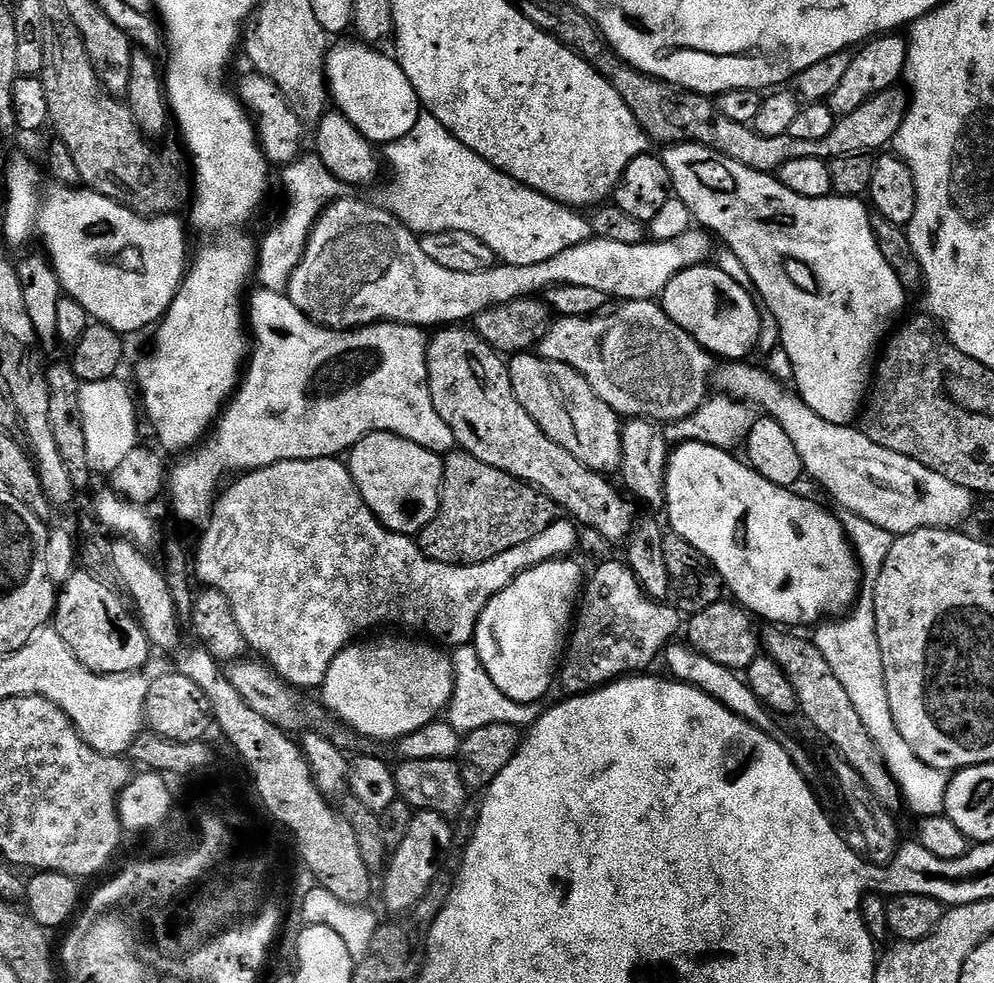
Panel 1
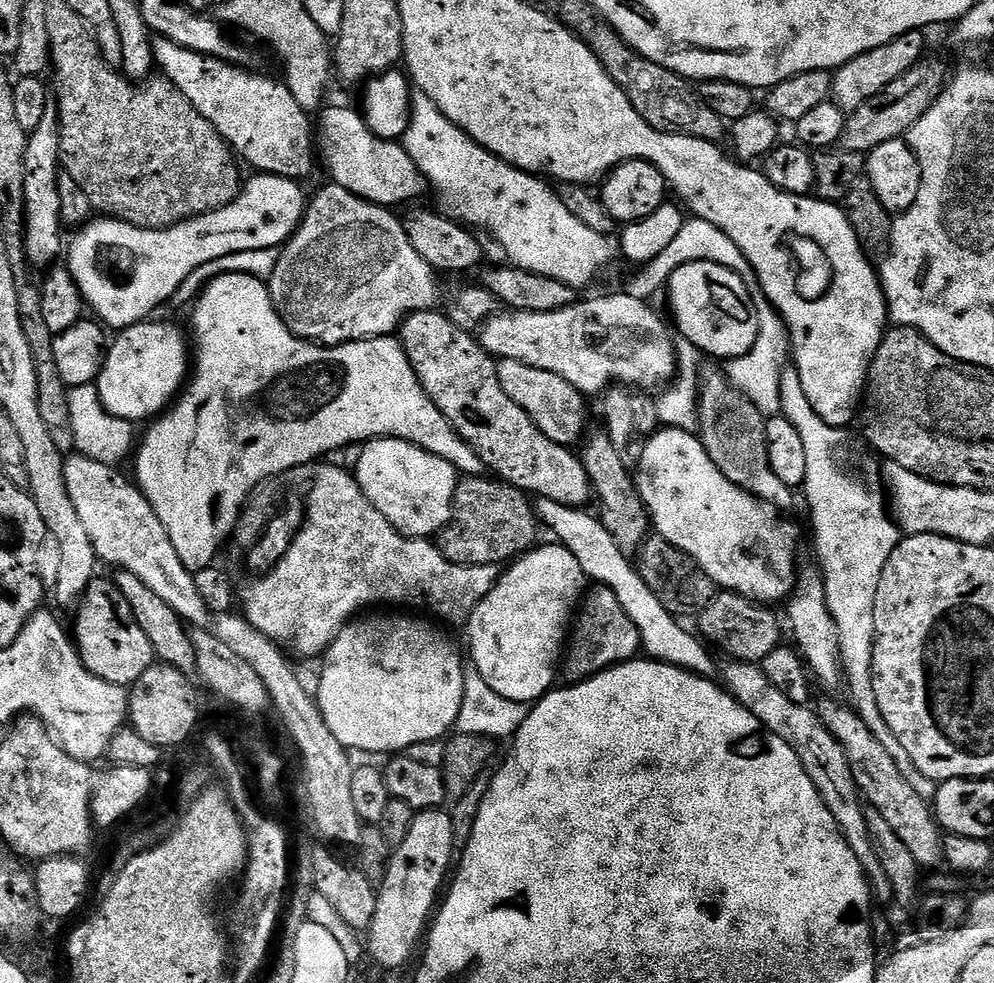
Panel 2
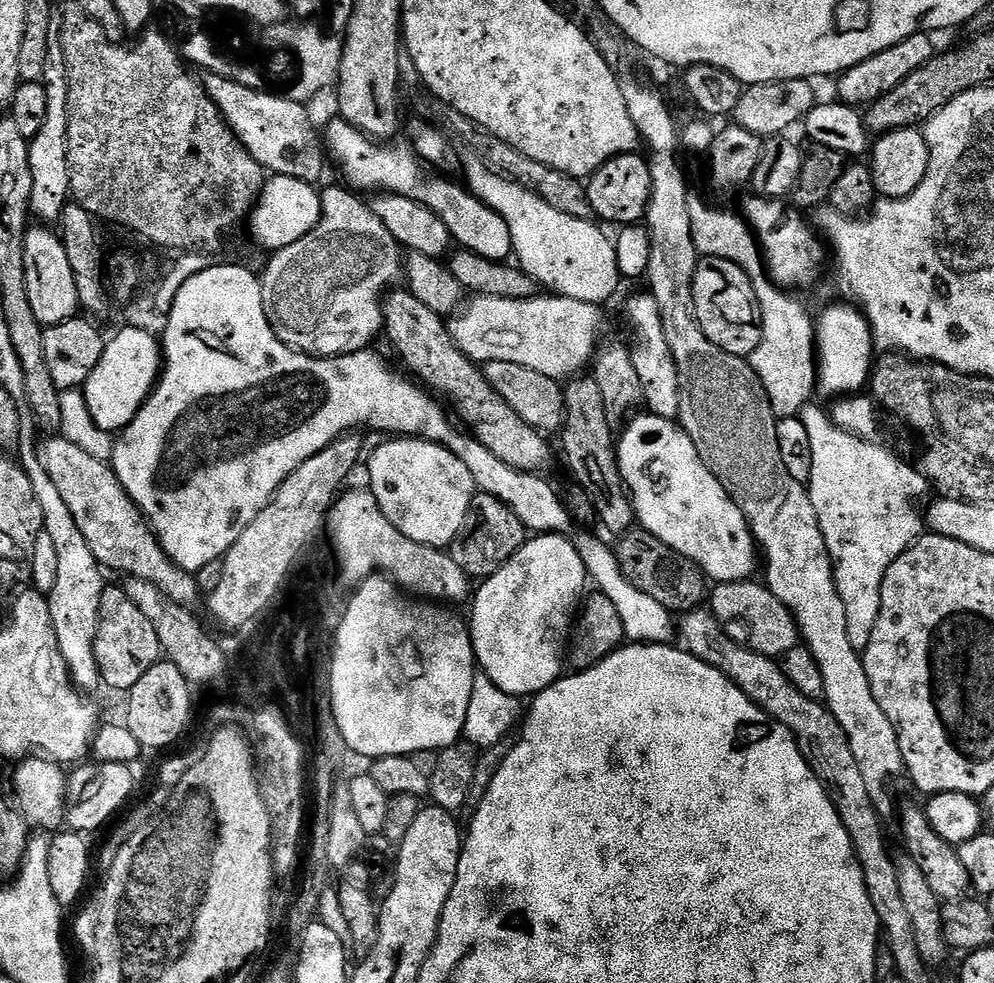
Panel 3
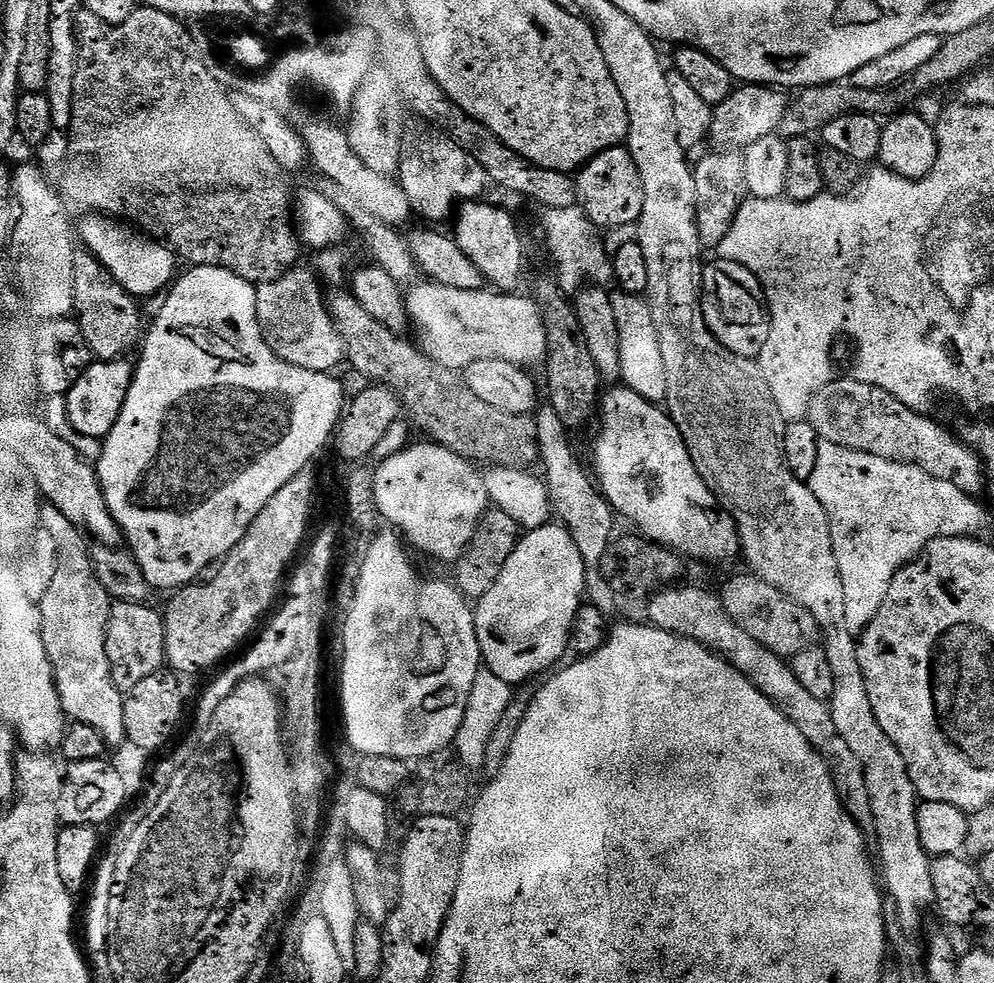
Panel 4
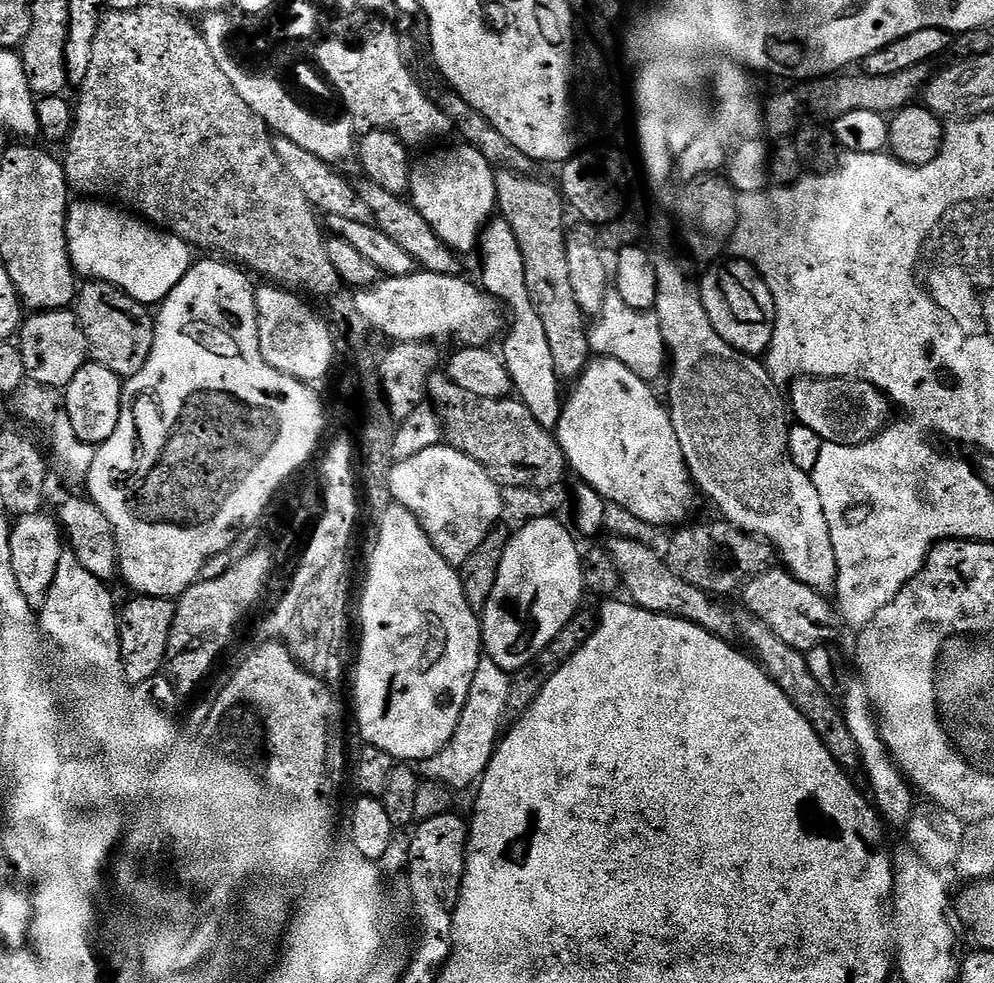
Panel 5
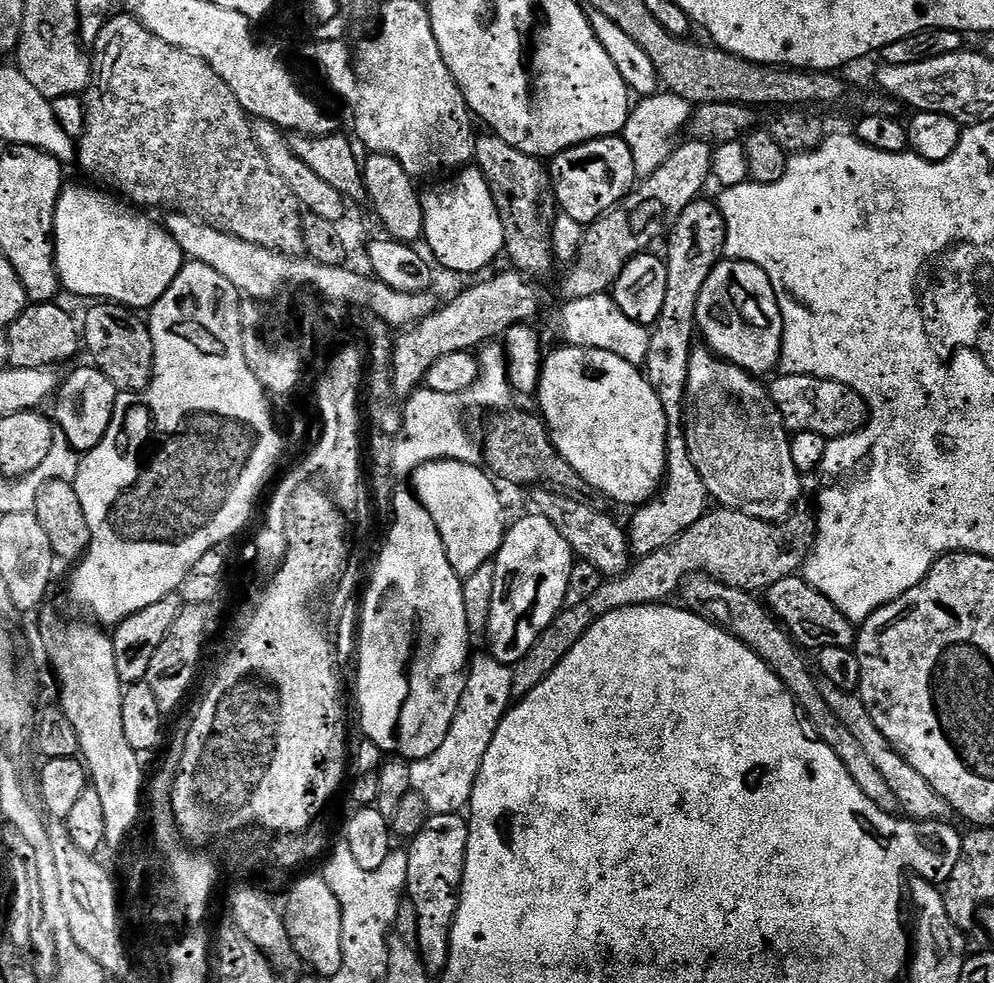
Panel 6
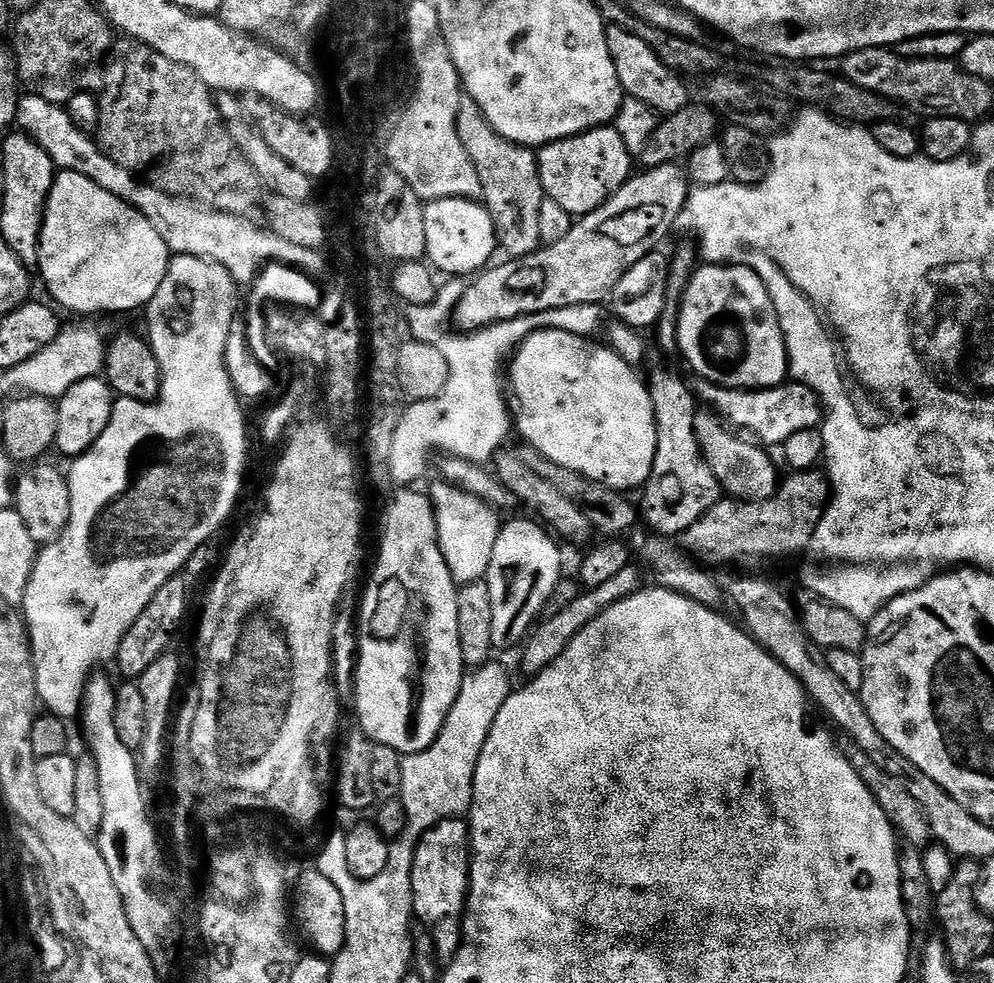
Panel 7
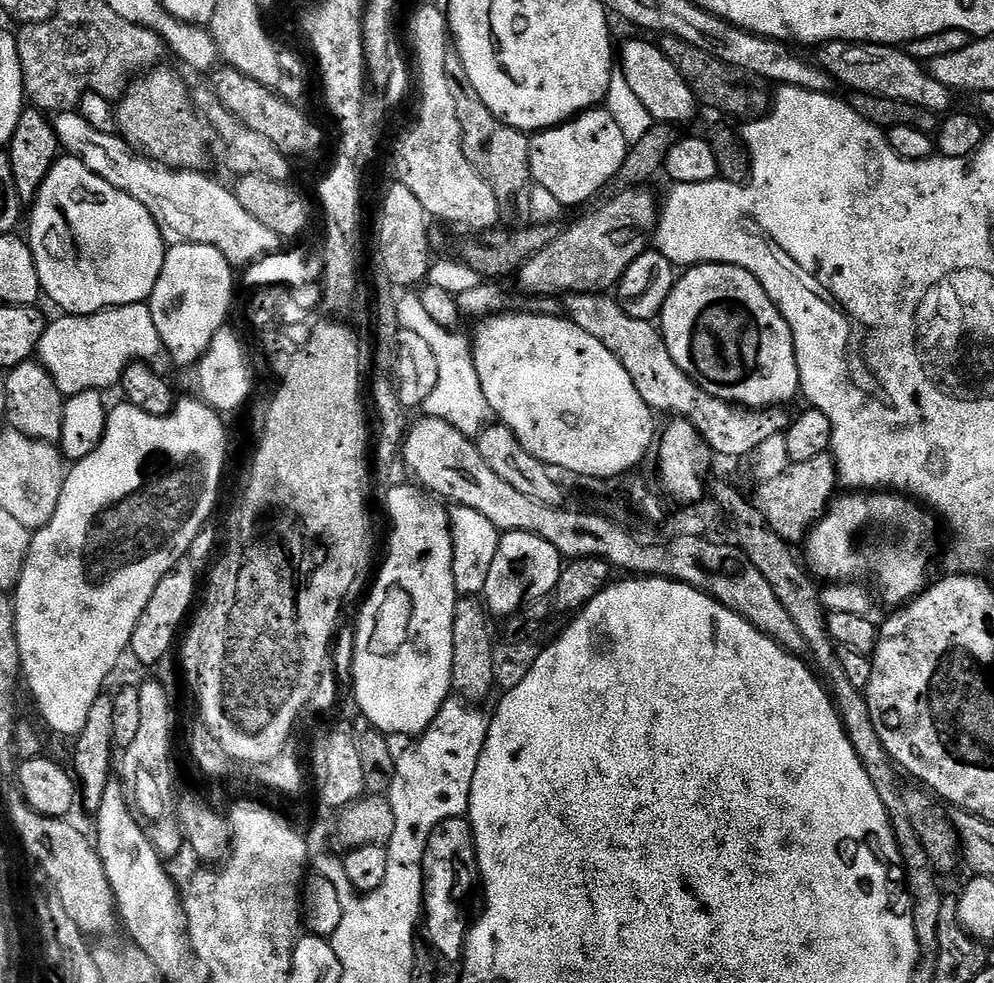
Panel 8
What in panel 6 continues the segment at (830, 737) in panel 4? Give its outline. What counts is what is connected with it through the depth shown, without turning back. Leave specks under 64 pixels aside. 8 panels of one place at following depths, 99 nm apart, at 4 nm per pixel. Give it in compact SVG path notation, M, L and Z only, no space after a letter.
M543 486L537 487L531 493L531 497L536 503L537 513L545 516L554 526L554 530L558 530L562 538L566 538L573 553L580 560L585 560L596 567L602 577L622 576L630 567L625 529L614 517L607 516L607 511L593 508L591 504L585 504L582 500L575 500Z

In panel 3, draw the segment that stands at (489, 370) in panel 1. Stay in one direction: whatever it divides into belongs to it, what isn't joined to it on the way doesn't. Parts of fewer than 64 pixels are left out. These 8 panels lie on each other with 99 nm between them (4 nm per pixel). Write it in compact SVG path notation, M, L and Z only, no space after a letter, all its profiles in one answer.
M407 290L396 291L389 291L382 301L383 331L386 336L388 332L388 340L392 343L393 350L400 355L401 362L409 368L407 371L427 389L433 388L430 389L433 393L441 392L452 403L451 411L456 411L472 427L471 435L482 442L482 446L486 446L490 454L502 458L502 462L506 462L506 466L514 466L514 470L543 473L543 468L552 460L552 448L544 441L547 439L526 422L522 422L522 418L518 418L518 414L514 414L510 406L506 406L494 386L486 382L483 367L462 354L462 350L458 350L458 346L452 341L445 317L430 310L430 306L418 302L418 298L414 298L414 294Z

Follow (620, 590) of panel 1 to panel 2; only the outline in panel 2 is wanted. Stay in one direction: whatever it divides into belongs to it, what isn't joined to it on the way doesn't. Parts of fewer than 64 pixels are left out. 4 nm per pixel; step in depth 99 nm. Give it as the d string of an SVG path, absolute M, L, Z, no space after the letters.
M592 586L585 591L574 616L570 628L570 639L562 656L562 676L569 685L588 680L608 668L615 668L628 660L637 659L641 651L640 635L626 610L622 610L622 602L614 598L614 592L603 586Z

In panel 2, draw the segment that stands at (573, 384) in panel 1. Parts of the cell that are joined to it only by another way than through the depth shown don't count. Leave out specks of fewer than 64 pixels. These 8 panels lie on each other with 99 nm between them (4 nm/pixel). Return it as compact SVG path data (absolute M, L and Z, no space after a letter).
M500 360L496 365L498 382L502 382L502 390L510 394L510 402L514 402L524 413L554 442L565 446L576 446L581 443L588 424L588 404L585 393L579 392L566 378L558 378L558 374L538 370L526 366L522 362Z

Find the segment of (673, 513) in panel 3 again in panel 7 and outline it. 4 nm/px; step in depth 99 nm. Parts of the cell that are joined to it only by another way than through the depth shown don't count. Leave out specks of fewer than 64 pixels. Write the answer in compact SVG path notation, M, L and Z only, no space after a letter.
M562 330L531 332L520 341L510 360L514 428L527 447L542 453L550 462L628 494L631 488L643 489L654 466L654 450L658 446L654 402L647 383L636 377L637 369L633 365L626 363L611 347L592 343L596 342Z

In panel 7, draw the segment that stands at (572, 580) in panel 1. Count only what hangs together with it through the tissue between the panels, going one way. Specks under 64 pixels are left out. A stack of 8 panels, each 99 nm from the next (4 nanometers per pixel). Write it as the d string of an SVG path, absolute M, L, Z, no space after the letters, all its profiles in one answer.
M535 519L532 520L512 520L509 524L507 521L498 534L498 542L494 542L494 558L490 558L486 579L490 590L490 606L494 606L492 646L496 650L512 647L515 649L517 646L523 645L528 633L537 623L547 598L553 593L562 577L559 548L561 545Z

